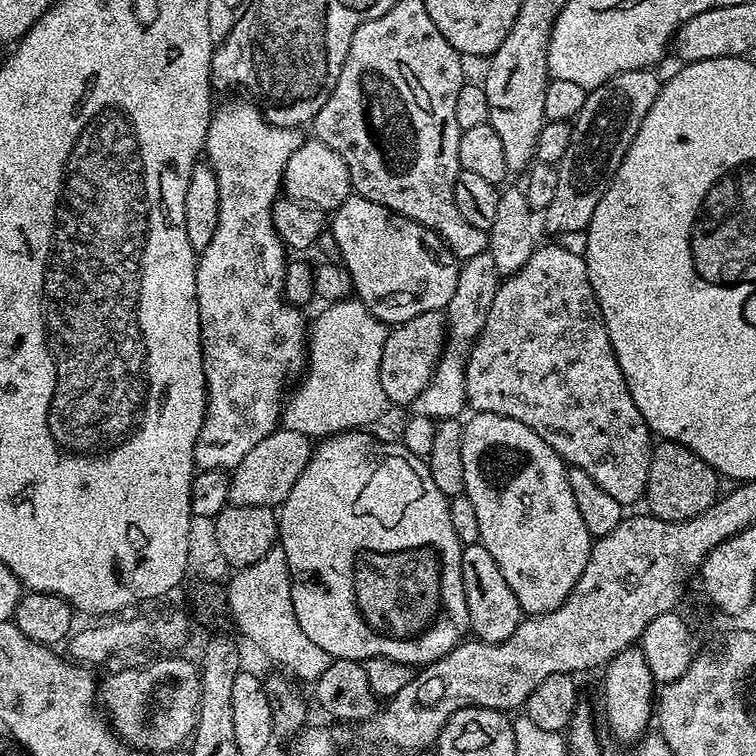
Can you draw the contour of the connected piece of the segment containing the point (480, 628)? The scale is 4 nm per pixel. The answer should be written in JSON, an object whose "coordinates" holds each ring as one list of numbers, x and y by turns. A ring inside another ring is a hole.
{"coordinates":[[466,544,461,547,462,554,462,586,466,592,466,610,468,626,475,639,487,644,501,644,518,630,522,613,518,606,518,598,514,598,514,590,506,586,506,578,502,578,502,570,498,570,498,562,490,555,486,546]]}

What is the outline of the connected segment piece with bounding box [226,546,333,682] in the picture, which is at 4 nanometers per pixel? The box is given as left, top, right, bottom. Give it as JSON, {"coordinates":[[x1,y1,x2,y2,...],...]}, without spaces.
{"coordinates":[[279,547,270,551,258,562,231,573,232,581,226,584,226,608,232,611,232,620,236,628,261,652,269,656,281,669,290,673,297,681,315,682,322,678,326,666,330,666,333,657,322,650,322,646,310,642,294,618,294,602,290,598,292,575,286,562,286,554]]}

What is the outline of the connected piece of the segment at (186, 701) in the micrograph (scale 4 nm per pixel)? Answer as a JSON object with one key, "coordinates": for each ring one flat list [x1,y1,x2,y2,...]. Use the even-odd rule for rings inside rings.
{"coordinates":[[180,654,173,656,176,656,173,660,156,660,145,668,124,668,105,680,103,677,98,688,99,703,116,735,145,754,172,752,196,729,201,669,183,660]]}

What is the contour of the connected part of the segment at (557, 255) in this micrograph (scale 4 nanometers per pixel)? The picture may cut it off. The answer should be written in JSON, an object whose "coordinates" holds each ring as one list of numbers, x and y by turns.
{"coordinates":[[552,242,545,246,537,246,534,254,530,254,530,262,522,266,514,275,507,277,501,283,500,289,495,292,494,302,491,303,490,312,487,314,486,326,480,332,475,347,472,348,467,362,467,394,469,405,479,412,502,414,522,422,522,426,530,426,546,446,550,446,564,460,565,464,586,470,610,498,618,503,631,506,636,499,645,495,648,486,648,471,650,470,650,458,654,447,654,434,648,428,648,423,642,418,638,406,634,406,634,398,626,386,626,378,622,374,622,366,618,366,618,358,612,349,610,334,606,330,606,322,602,318,602,310,596,301,594,286,590,286,590,274,583,256,570,254,569,251,560,248,559,243]]}

